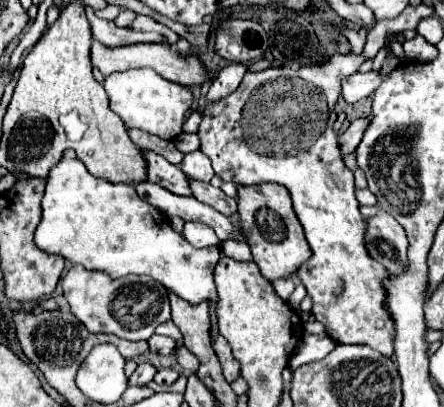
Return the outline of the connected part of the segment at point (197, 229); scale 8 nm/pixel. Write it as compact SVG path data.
M186 222L182 234L196 248L218 246L220 244L220 238L216 238L216 234L212 234L212 228L204 226L202 222Z

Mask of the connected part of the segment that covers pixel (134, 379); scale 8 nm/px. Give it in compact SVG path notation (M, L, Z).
M148 362L146 364L138 364L136 372L128 378L128 386L144 386L144 384L152 382L154 374L156 374L156 368L152 364L148 364Z

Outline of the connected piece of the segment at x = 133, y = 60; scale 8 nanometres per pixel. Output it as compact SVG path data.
M92 42L92 64L98 66L104 76L108 76L112 72L124 72L124 70L134 70L134 68L146 68L148 66L156 74L160 74L162 78L168 78L170 82L176 82L176 84L182 84L182 86L194 86L194 84L202 84L204 80L208 80L206 70L196 56L192 56L192 54L180 56L174 48L164 46L164 44L132 44L132 46L106 48L106 46L100 46L98 42Z

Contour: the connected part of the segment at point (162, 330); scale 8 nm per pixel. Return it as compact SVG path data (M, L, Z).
M169 320L163 324L160 324L160 326L156 328L156 334L171 337L175 341L182 339L181 332L178 330L178 328L176 328L172 320Z

